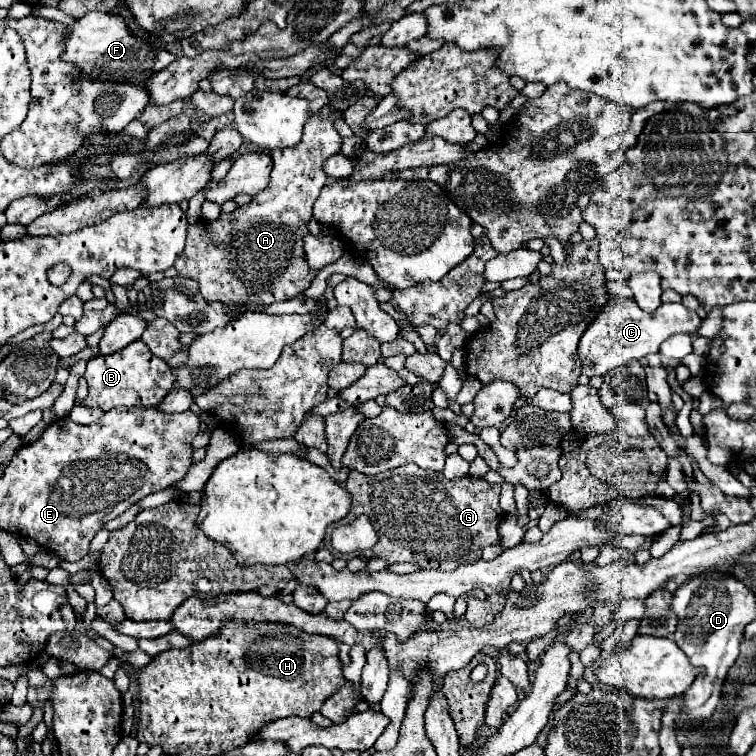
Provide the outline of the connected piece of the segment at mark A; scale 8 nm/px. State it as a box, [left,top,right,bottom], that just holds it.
[174,115,342,311]

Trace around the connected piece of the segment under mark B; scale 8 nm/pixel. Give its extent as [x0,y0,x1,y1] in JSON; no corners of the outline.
[80,339,174,411]

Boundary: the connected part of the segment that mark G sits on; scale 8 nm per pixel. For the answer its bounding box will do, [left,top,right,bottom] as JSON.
[346,463,504,571]

